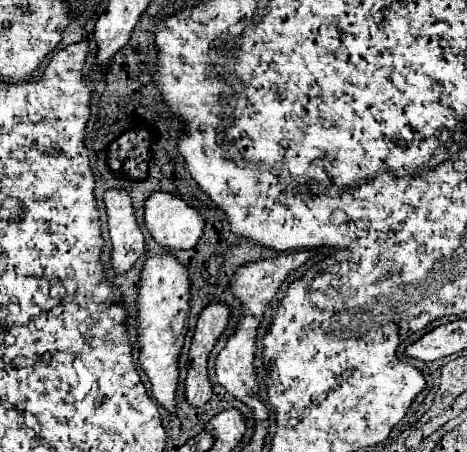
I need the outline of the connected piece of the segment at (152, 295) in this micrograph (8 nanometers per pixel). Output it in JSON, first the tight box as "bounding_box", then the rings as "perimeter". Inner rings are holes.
{"bounding_box":[139,254,191,412],"perimeter":[[[155,254],[145,262],[145,268],[141,272],[141,288],[139,288],[139,344],[141,344],[141,356],[139,364],[149,376],[149,382],[153,384],[153,396],[155,400],[169,412],[177,412],[175,392],[177,392],[177,378],[179,378],[179,354],[183,348],[185,332],[175,338],[171,330],[171,320],[177,318],[181,312],[189,314],[191,306],[191,280],[189,270],[185,264],[181,264],[171,254]]]}

